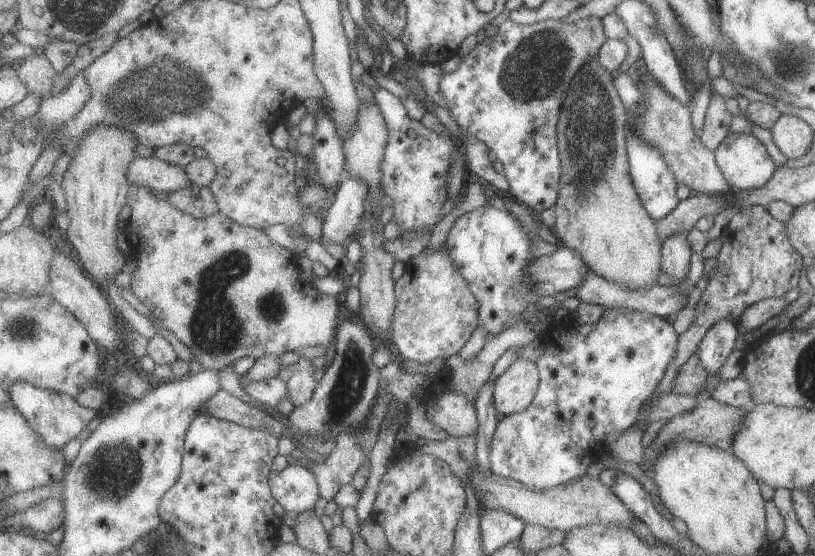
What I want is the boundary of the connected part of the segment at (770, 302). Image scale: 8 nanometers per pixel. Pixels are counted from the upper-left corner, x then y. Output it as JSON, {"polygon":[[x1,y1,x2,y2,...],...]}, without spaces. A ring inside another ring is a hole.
{"polygon":[[784,297,764,299,752,304,742,312,741,318,736,321,739,334,758,330,770,318,784,312,788,305]]}

